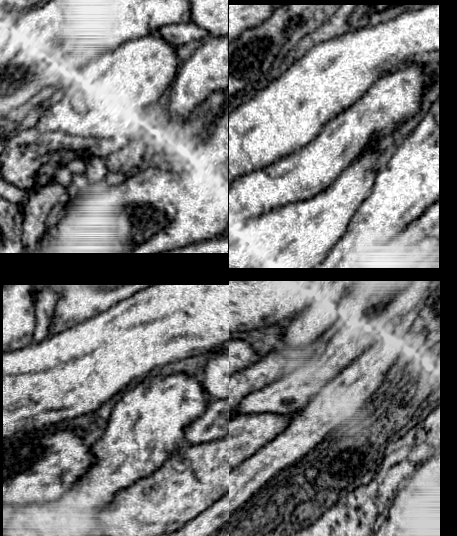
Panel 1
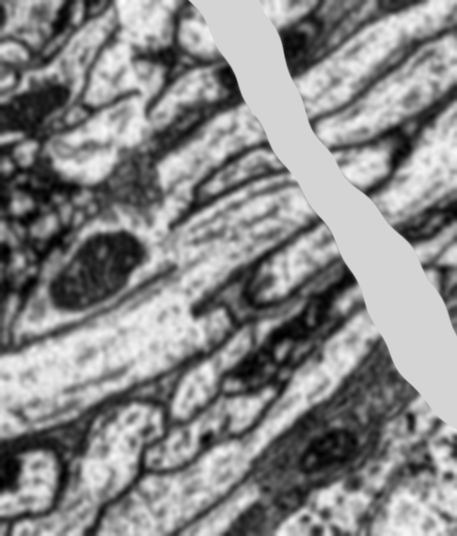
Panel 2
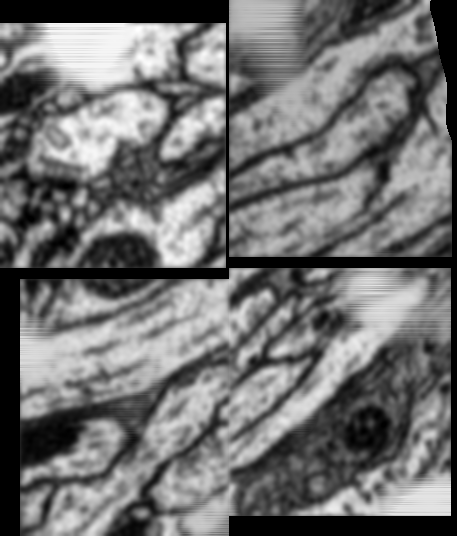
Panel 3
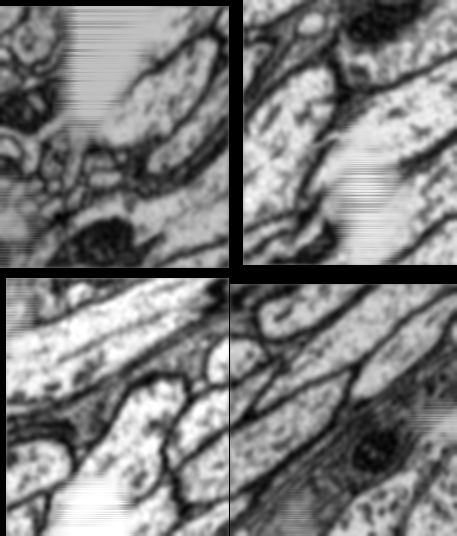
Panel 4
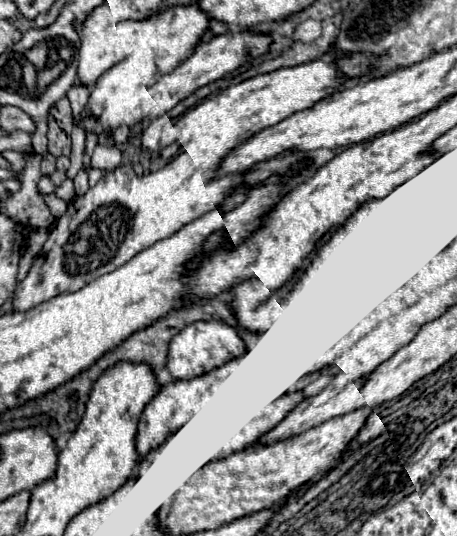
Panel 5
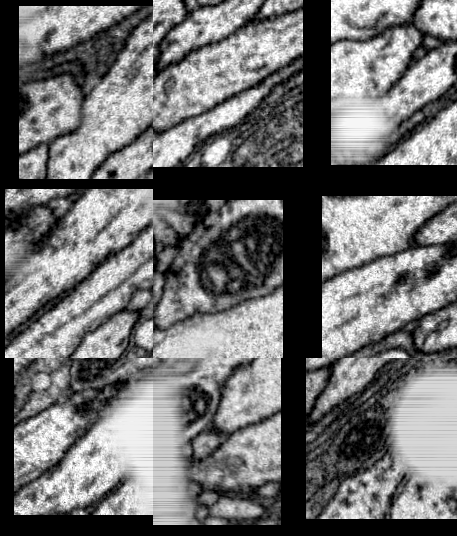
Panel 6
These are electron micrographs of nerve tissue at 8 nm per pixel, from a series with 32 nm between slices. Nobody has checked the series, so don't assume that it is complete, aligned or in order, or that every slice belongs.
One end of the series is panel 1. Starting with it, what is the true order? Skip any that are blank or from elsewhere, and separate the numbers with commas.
1, 3, 2, 6, 5, 4

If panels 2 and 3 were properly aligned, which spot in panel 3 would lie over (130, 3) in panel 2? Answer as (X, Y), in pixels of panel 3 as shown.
(134, 31)

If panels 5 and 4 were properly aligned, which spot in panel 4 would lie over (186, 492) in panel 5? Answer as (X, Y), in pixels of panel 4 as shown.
(198, 468)

